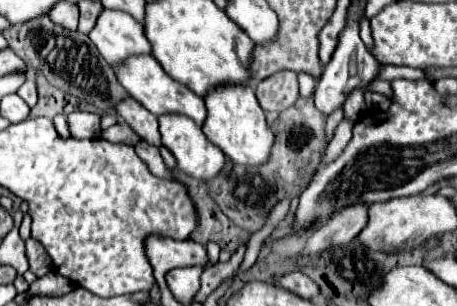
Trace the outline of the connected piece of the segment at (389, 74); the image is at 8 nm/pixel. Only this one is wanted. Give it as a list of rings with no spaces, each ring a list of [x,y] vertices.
[[[381,64],[381,74],[379,78],[383,80],[395,80],[395,78],[427,78],[423,70],[419,68],[409,68],[409,66],[391,66],[391,64]]]

